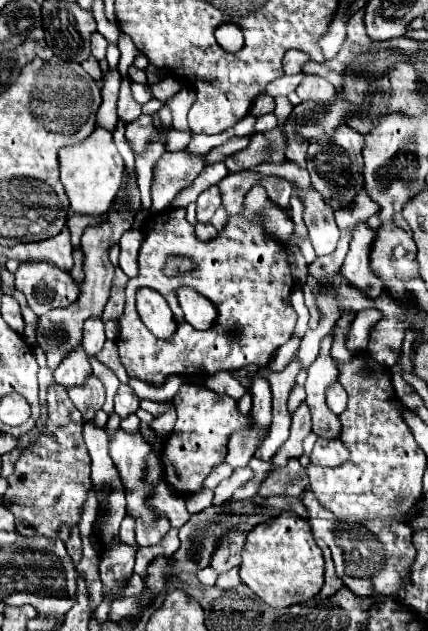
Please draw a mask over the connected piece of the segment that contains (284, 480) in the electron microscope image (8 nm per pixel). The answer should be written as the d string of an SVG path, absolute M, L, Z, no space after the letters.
M291 459L287 467L273 469L269 477L263 481L259 495L269 497L269 495L293 495L301 497L301 493L309 487L309 479L305 469L299 465L297 459Z

